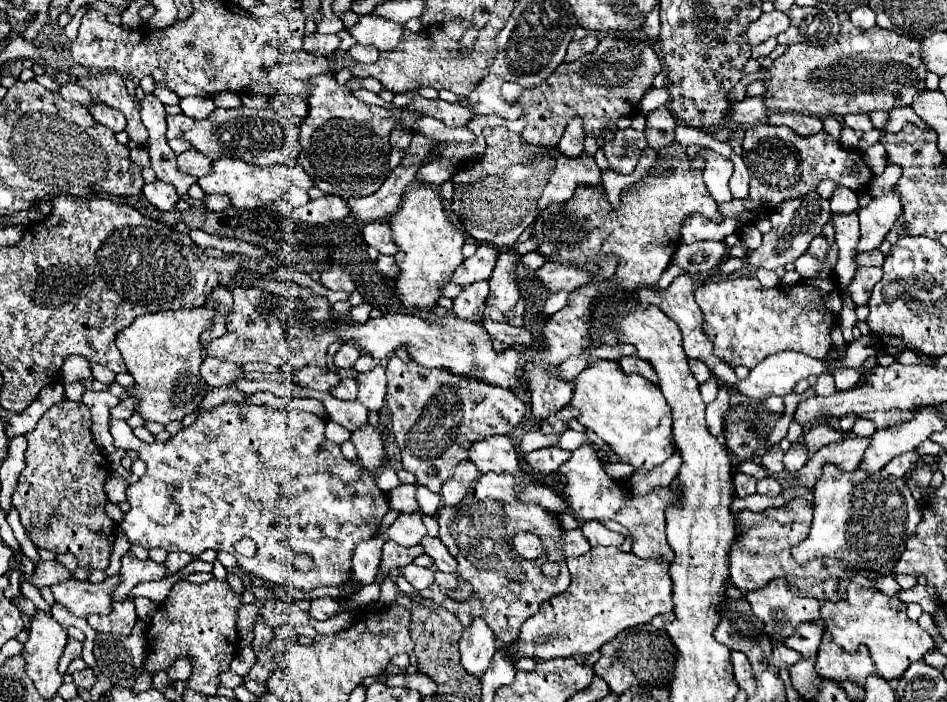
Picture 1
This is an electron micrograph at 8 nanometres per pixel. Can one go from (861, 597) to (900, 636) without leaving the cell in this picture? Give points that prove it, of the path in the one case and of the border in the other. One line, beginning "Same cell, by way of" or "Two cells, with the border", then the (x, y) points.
Same cell, by way of (872, 627)

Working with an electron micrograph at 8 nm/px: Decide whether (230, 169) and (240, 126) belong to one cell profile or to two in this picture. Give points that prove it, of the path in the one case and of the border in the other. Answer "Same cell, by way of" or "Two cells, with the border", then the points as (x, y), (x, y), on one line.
Two cells, with the border (212, 161), (218, 160), (219, 158), (234, 158), (237, 160), (244, 160), (247, 164), (252, 164), (253, 166), (258, 166), (261, 168), (271, 167)

